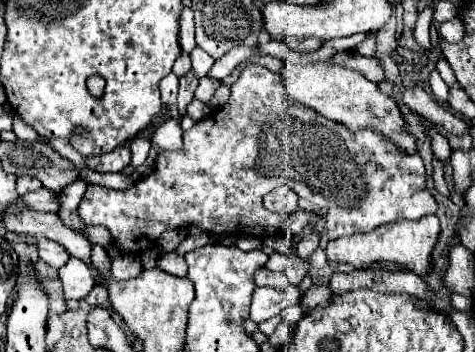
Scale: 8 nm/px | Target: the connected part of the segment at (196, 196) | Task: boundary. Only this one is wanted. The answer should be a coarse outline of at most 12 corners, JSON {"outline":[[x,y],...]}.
{"outline":[[242,69],[230,99],[82,223],[136,255],[168,229],[330,239],[434,215],[420,155]]}

